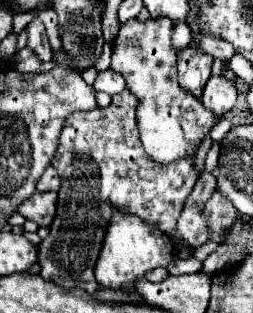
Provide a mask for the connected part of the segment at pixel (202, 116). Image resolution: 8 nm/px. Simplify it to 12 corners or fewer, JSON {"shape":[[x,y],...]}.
{"shape":[[121,25],[111,69],[139,97],[143,149],[195,157],[219,121],[179,89],[173,25]]}

